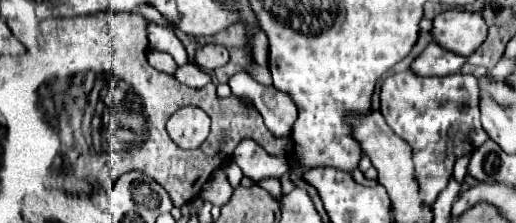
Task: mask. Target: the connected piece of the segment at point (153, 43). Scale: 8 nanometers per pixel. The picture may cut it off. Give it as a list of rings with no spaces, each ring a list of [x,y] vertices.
[[[153,21],[147,23],[147,39],[149,39],[149,47],[151,49],[159,49],[159,51],[167,51],[173,55],[173,59],[177,61],[177,65],[185,65],[187,63],[187,53],[183,49],[183,43],[177,39],[177,35],[173,33],[171,27],[161,27]]]

